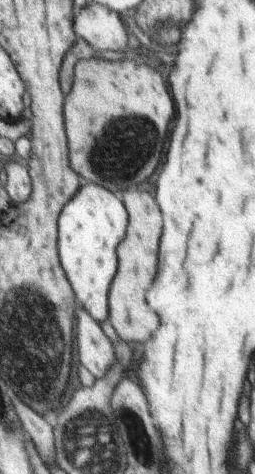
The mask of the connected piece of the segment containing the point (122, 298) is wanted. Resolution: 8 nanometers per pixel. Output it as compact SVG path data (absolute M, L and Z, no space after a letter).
M130 189L120 193L124 209L128 213L128 227L124 239L116 246L118 267L112 278L107 295L107 317L112 329L127 345L130 343L144 343L142 331L144 329L156 329L158 317L154 311L146 305L146 289L150 287L154 273L156 273L156 247L158 247L158 235L160 235L160 213L156 209L156 203L150 193Z

